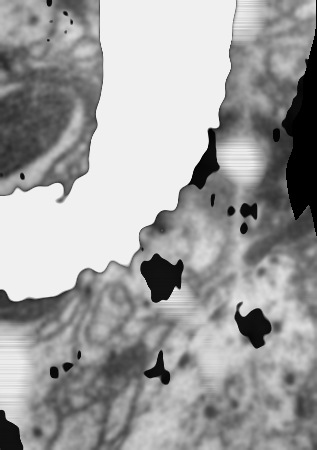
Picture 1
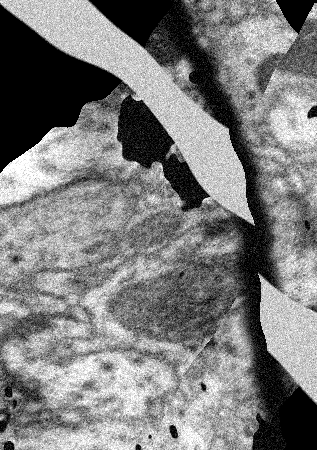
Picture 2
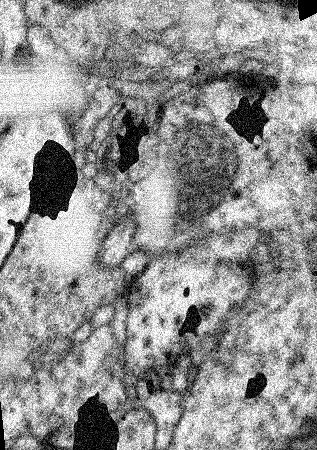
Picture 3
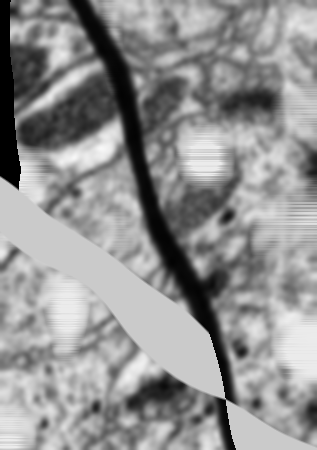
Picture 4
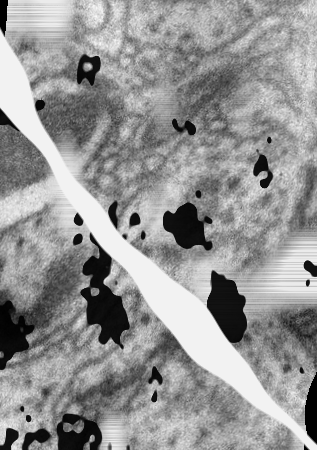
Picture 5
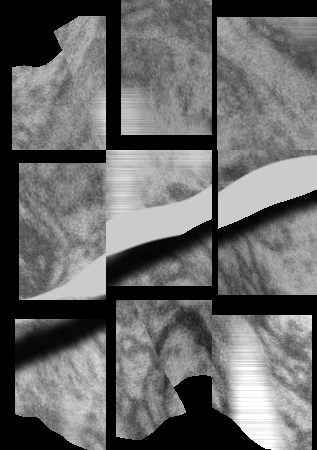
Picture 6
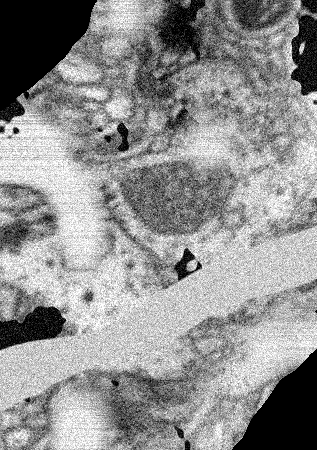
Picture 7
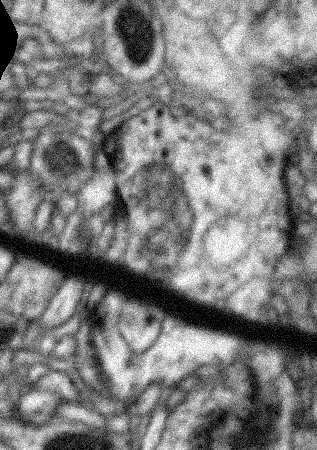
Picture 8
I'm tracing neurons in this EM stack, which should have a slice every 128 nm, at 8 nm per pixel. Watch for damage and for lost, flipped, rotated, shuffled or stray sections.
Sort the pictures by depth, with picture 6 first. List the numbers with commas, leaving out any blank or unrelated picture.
6, 7, 8, 2, 3, 4, 5, 1

